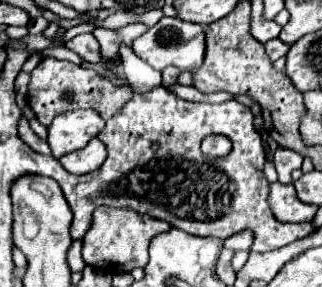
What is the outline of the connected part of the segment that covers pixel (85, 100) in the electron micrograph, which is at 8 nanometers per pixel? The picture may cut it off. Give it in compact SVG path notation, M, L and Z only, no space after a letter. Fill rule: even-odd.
M42 58L40 64L32 70L32 78L28 86L28 104L42 126L50 126L50 122L62 112L80 110L80 108L94 108L108 120L131 99L132 95L131 87L114 86L112 82L100 78L98 72L92 70L92 66L86 62L74 64L74 62L56 60L56 58ZM66 92L74 94L74 100L70 102L62 100L62 94Z

